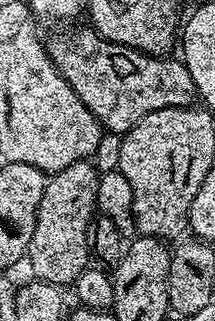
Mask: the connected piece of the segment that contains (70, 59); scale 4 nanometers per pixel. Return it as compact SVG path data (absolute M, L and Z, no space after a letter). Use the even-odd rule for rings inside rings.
M85 27L81 33L76 29L69 33L56 33L52 38L47 38L46 48L48 58L62 79L70 83L74 95L90 107L107 132L123 135L150 111L188 107L197 100L194 79L190 79L190 71L183 60L171 61L173 58L168 55L151 57L149 53L116 45L91 28Z

